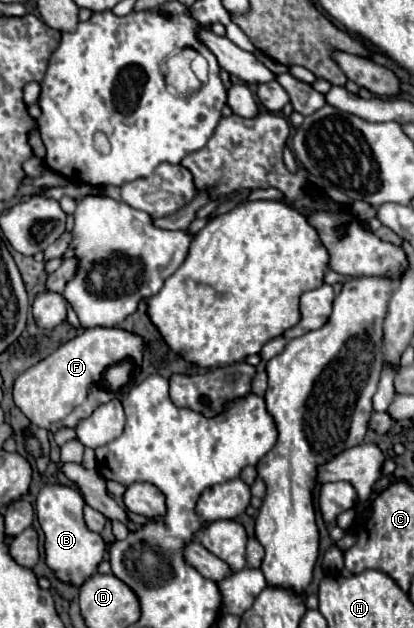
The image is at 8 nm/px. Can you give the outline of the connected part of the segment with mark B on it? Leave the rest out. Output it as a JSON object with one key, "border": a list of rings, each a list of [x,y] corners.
{"border":[[[45,485],[37,497],[35,513],[45,533],[45,563],[55,577],[69,585],[83,585],[105,557],[105,541],[101,535],[91,533],[83,521],[85,501],[79,491],[65,485]]]}

